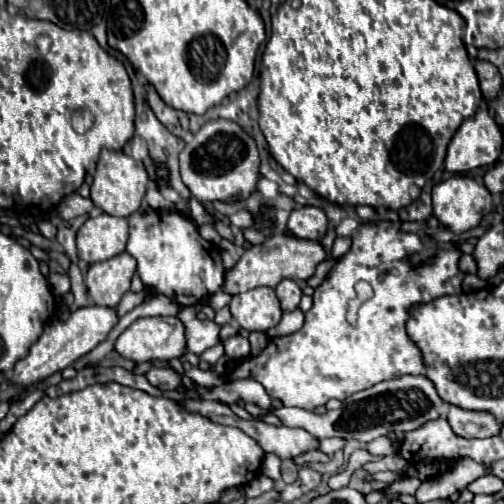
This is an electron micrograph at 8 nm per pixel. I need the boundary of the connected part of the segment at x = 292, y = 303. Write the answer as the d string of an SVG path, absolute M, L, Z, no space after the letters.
M293 280L279 282L275 292L277 292L277 298L281 302L283 312L293 312L293 310L299 308L299 300L301 300L303 294L301 294L301 288Z

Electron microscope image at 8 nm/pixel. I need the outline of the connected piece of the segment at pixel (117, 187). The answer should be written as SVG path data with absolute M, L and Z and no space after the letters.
M103 150L101 158L97 162L93 184L91 184L91 200L93 200L95 206L99 206L109 216L127 218L141 208L147 184L149 184L149 174L147 174L143 162L137 162L123 152Z

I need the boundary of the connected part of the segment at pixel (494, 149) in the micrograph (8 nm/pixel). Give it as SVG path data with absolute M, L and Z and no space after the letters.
M477 110L467 118L447 148L445 170L467 172L493 164L501 154L501 128L487 110Z

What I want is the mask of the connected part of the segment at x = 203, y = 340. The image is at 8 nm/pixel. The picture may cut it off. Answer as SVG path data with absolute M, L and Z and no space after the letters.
M187 306L177 316L183 320L185 330L187 330L185 334L187 334L189 352L201 354L207 348L211 348L211 346L221 342L221 338L219 338L221 326L215 324L213 320L197 320L195 318L197 312L199 312L199 306Z

